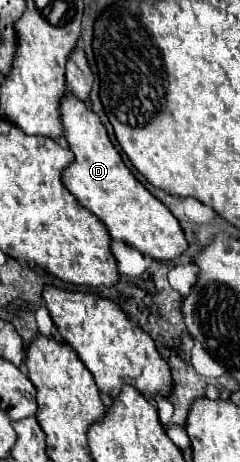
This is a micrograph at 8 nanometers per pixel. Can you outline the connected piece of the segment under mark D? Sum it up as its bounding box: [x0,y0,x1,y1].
[60,93,188,261]

